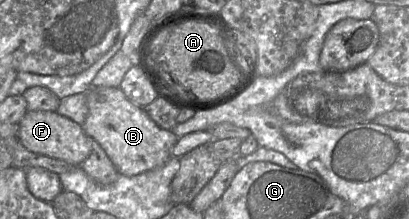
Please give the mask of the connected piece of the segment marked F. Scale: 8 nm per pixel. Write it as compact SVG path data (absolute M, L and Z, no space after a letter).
M29 111L23 116L17 125L17 139L31 152L63 160L72 166L80 166L90 155L94 140L89 137L83 126L73 120L57 113L56 111Z

